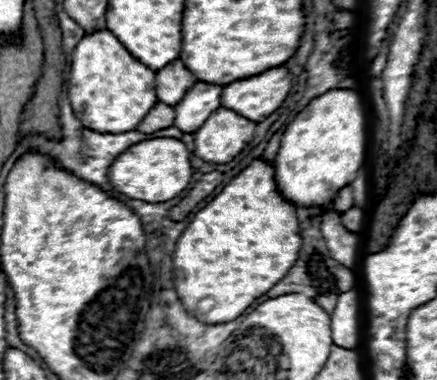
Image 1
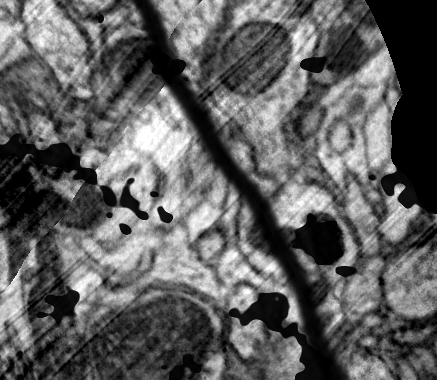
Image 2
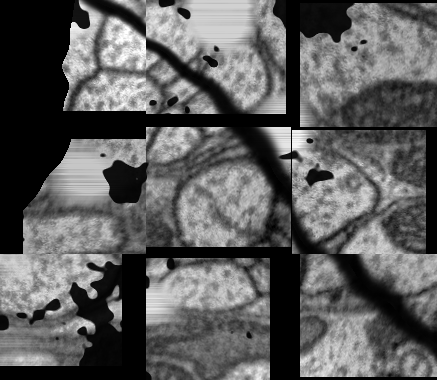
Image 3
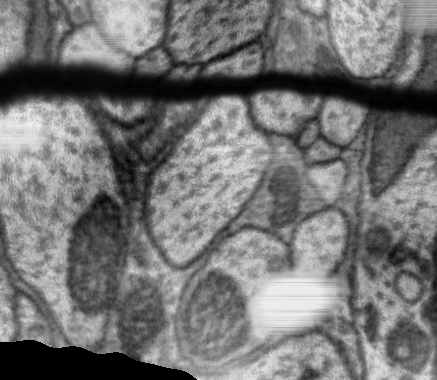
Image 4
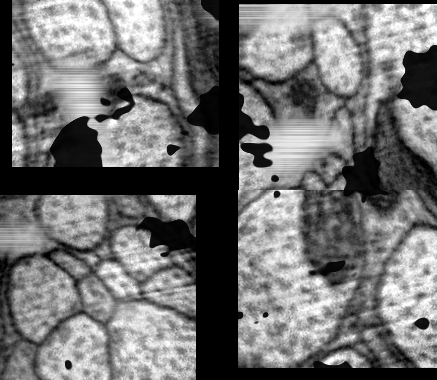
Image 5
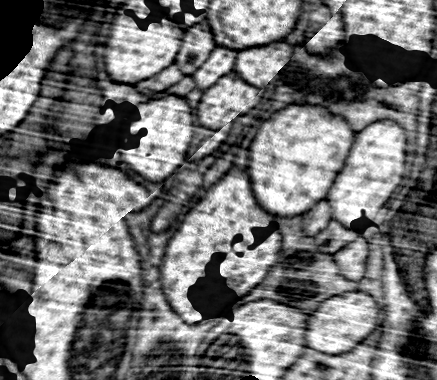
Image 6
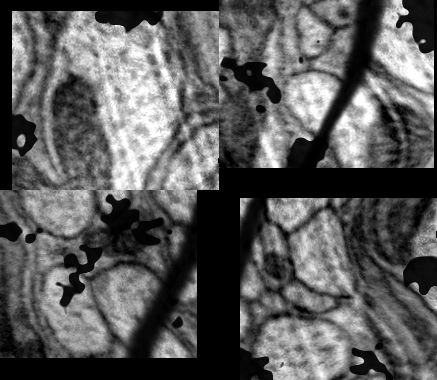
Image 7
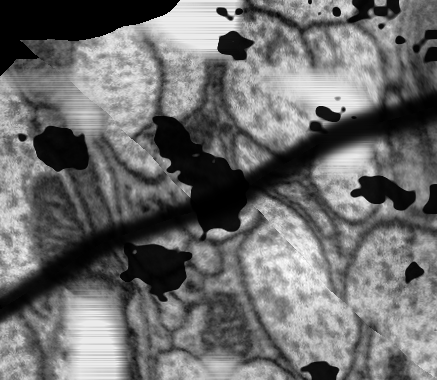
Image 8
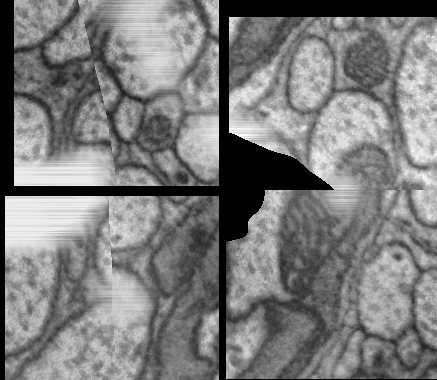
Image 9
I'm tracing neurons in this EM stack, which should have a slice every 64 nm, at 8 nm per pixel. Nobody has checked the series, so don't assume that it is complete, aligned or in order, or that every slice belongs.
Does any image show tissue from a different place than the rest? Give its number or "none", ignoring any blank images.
2

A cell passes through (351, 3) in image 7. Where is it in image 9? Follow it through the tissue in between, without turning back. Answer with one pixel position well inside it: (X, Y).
(377, 352)

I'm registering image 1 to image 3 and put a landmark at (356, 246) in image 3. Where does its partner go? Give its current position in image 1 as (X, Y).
(280, 307)

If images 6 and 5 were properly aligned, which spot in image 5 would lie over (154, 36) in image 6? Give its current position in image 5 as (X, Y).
(50, 300)

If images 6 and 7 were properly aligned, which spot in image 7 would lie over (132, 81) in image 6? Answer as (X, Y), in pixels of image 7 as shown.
(333, 295)

